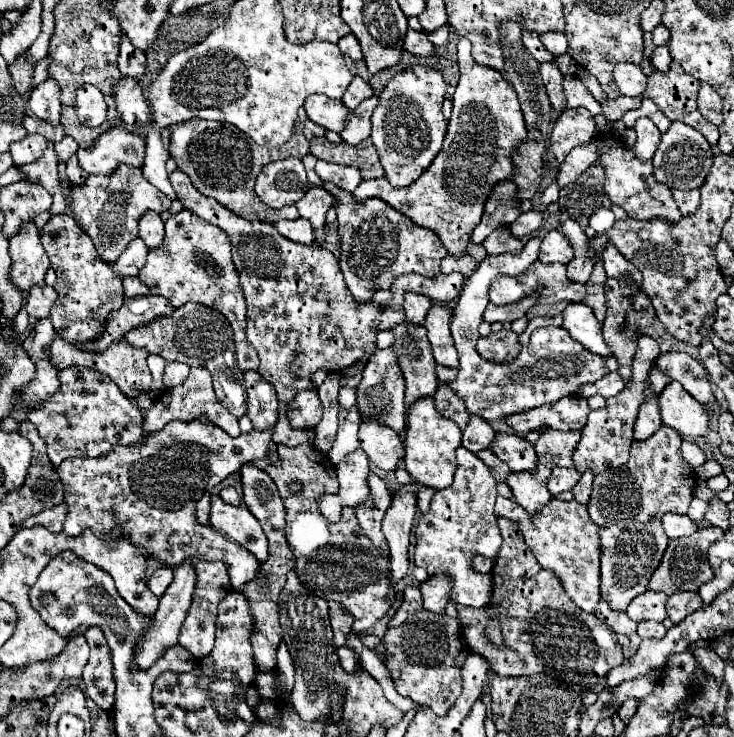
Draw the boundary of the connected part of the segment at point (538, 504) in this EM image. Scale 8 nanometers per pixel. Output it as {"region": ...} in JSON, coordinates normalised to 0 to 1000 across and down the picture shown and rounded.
{"region":[[[737,632],[737,638],[718,638],[718,640],[699,640],[691,649],[693,662],[699,665],[699,676],[710,684],[718,697],[729,700],[751,676],[753,670],[745,665],[751,638]]]}

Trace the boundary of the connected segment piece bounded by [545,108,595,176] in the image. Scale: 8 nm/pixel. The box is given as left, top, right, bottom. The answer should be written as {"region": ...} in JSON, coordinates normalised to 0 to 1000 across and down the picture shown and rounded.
{"region":[[[778,147],[762,155],[748,182],[748,204],[743,225],[756,239],[762,233],[764,220],[770,212],[792,195],[800,195],[811,185],[811,166],[802,149],[797,147]]]}

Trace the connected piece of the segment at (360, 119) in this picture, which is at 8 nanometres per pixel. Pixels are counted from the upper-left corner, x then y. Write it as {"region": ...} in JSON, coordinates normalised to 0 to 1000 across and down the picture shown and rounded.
{"region":[[[516,130],[500,133],[475,155],[475,171],[465,179],[465,187],[475,195],[489,195],[492,190],[503,187],[505,182],[505,155],[516,141]]]}

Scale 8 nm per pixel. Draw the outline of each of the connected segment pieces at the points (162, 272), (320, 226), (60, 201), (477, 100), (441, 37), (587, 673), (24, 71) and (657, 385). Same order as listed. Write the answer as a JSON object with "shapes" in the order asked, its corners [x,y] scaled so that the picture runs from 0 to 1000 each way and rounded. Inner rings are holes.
{"shapes":[[[[247,285],[236,290],[225,299],[222,331],[217,336],[203,339],[200,355],[189,369],[189,380],[203,388],[206,399],[230,404],[233,412],[241,418],[255,410],[271,410],[290,421],[298,421],[315,437],[317,445],[323,497],[331,505],[353,499],[353,483],[334,459],[337,415],[323,366],[315,353],[315,328],[301,309],[274,299],[260,285]]],[[[426,252],[402,280],[407,285],[407,293],[421,299],[429,315],[429,331],[440,331],[443,326],[443,290],[448,280],[456,277],[456,269],[440,255]]],[[[64,193],[64,204],[59,206],[59,212],[53,217],[26,225],[26,233],[37,242],[37,247],[59,252],[72,266],[72,280],[69,280],[72,293],[75,290],[89,290],[89,285],[94,282],[94,271],[91,271],[89,258],[80,247],[78,225],[80,225],[80,214],[75,209],[72,193]]],[[[636,52],[625,54],[623,73],[628,106],[614,133],[617,155],[612,160],[609,185],[590,223],[560,252],[552,255],[533,255],[525,242],[514,242],[514,247],[495,244],[481,258],[481,269],[486,274],[516,269],[546,290],[557,293],[571,307],[587,309],[617,347],[631,345],[644,309],[655,299],[658,277],[669,255],[680,244],[696,242],[696,204],[702,204],[704,195],[718,187],[702,119],[680,95],[647,84],[642,76],[642,57]]],[[[608,33],[606,35],[598,38],[597,41],[586,43],[582,50],[591,61],[599,62],[609,56],[612,45],[613,35],[612,33]]],[[[677,703],[680,719],[685,727],[683,746],[674,757],[674,768],[669,776],[672,784],[672,809],[669,817],[658,825],[642,825],[623,820],[628,855],[634,863],[634,871],[639,879],[666,896],[666,906],[672,915],[688,915],[688,917],[721,917],[721,915],[745,915],[792,942],[792,947],[808,936],[808,931],[824,920],[824,915],[843,904],[849,898],[846,877],[841,874],[841,866],[824,844],[819,844],[811,833],[800,833],[792,825],[781,825],[781,817],[772,811],[770,801],[764,801],[764,790],[748,779],[748,773],[737,773],[732,768],[732,760],[726,757],[726,749],[715,741],[715,733],[710,730],[710,722],[704,719],[702,708],[693,708],[691,703]],[[669,841],[680,844],[685,874],[677,877],[663,866],[663,847]]],[[[34,73],[26,76],[26,81],[23,81],[12,95],[15,95],[15,106],[18,106],[18,114],[20,114],[23,125],[26,125],[26,128],[40,125],[42,109],[45,109],[45,92],[42,92],[40,84],[34,81]]],[[[892,497],[892,499],[887,502],[884,518],[887,518],[887,529],[890,529],[892,535],[901,535],[901,532],[903,532],[903,526],[914,518],[914,510],[911,510],[911,507],[906,507],[903,502],[898,502],[898,499]]]]}

